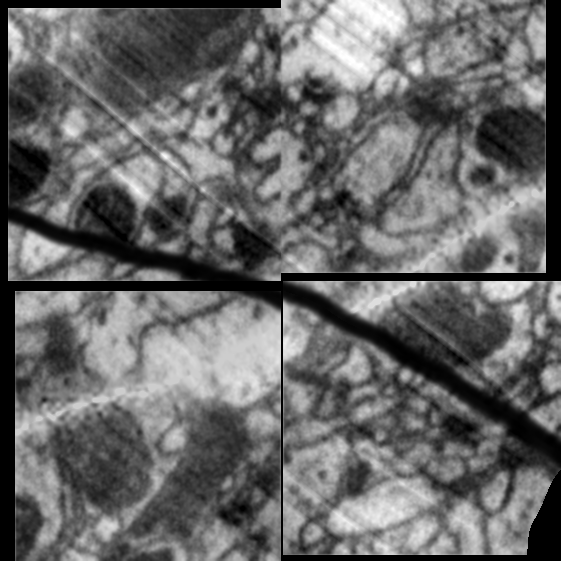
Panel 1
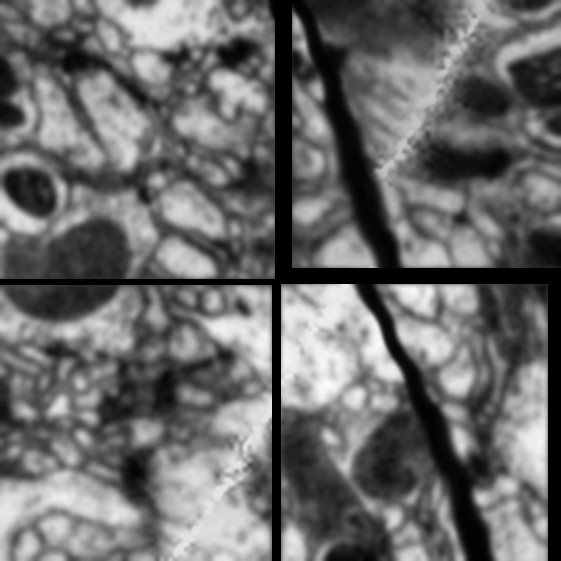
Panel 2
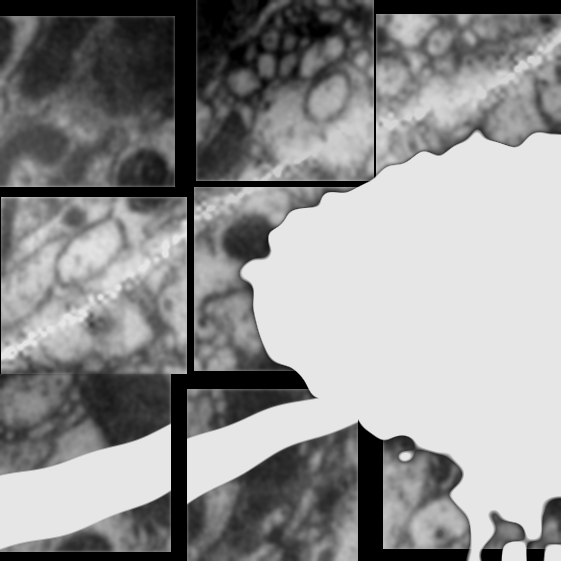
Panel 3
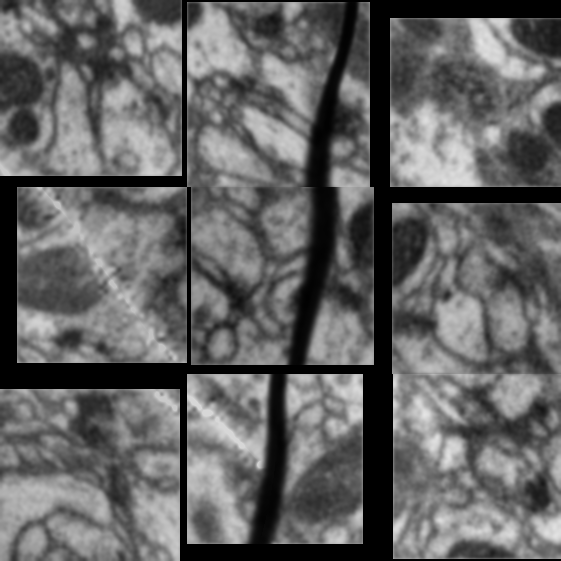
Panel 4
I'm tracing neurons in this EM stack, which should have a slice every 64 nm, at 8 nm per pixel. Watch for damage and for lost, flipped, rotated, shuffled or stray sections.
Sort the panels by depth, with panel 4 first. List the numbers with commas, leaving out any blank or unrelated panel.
4, 2, 1, 3

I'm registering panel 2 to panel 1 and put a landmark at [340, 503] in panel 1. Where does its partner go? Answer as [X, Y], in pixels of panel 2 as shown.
[156, 506]

